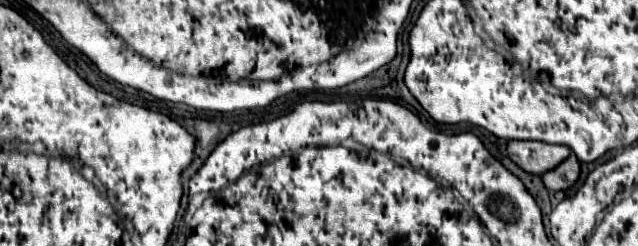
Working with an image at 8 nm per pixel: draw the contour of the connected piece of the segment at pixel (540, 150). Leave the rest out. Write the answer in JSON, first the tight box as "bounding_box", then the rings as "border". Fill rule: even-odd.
{"bounding_box":[508,142,572,174],"border":[[[508,142],[508,156],[514,164],[530,174],[544,174],[564,162],[572,150],[568,146],[552,146],[544,142]]]}

